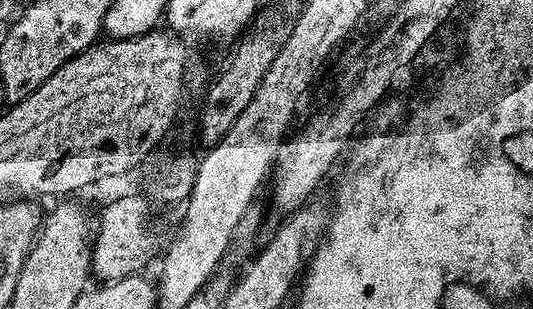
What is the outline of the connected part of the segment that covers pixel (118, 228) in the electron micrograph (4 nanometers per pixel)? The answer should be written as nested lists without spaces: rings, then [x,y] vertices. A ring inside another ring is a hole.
[[[123,195],[119,201],[111,201],[104,207],[98,221],[92,244],[92,274],[105,283],[134,277],[154,258],[160,256],[163,243],[153,227],[153,215],[145,198],[139,195]]]

